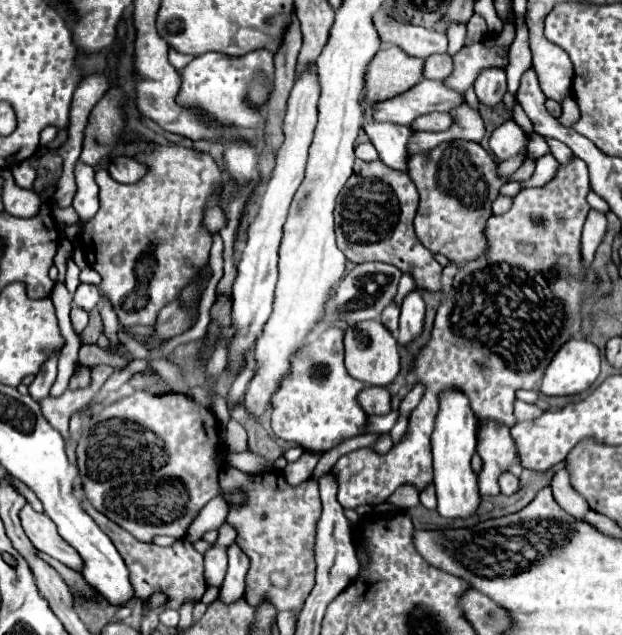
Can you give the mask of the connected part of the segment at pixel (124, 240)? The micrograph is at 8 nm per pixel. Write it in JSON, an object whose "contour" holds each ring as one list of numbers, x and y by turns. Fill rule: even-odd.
{"contour":[[156,144,152,152,138,152,134,158,146,166,144,178,134,184,120,184,108,174,108,170,96,170,100,210,92,220,82,222,74,208,54,208,52,212,56,222,76,222,80,226,80,246,86,252,90,268,102,276,100,294,112,304,118,322,122,326,152,326,158,310,176,298,176,294,190,282,198,266,208,262,212,238,210,234,202,234,200,222,206,198,210,196,214,184,220,182,220,168,210,154,184,146]]}

